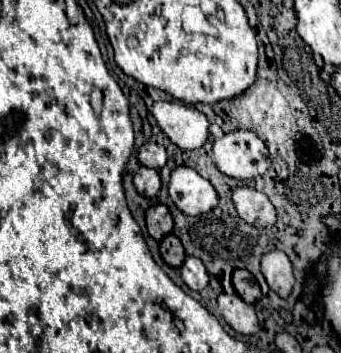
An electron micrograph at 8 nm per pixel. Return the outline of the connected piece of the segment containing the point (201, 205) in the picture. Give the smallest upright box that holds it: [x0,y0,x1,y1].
[168,166,218,216]

